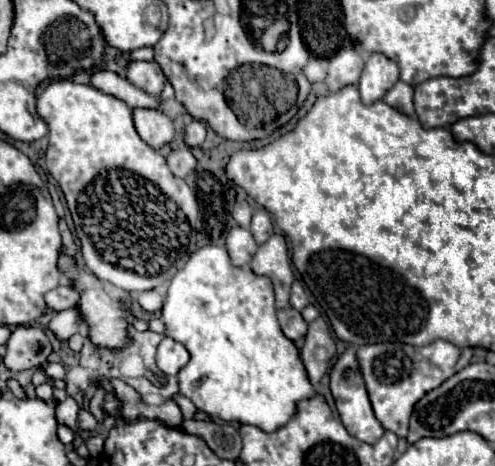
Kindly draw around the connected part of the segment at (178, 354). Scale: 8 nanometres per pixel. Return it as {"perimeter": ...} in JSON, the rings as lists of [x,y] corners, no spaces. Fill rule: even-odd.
{"perimeter":[[[166,336],[166,338],[158,344],[156,364],[158,364],[158,368],[160,368],[164,374],[176,376],[178,370],[188,364],[188,360],[190,360],[190,354],[188,354],[188,350],[186,350],[180,342],[176,342],[176,340],[172,340],[172,338]]]}

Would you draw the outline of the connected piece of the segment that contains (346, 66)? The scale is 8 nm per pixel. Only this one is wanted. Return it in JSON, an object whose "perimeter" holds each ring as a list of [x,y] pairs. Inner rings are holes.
{"perimeter":[[[354,48],[340,50],[332,60],[326,76],[326,86],[330,92],[338,92],[344,86],[356,86],[364,68],[364,58]]]}

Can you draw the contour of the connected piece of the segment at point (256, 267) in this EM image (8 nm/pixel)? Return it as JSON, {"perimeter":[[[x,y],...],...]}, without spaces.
{"perimeter":[[[274,234],[266,244],[258,248],[252,260],[252,270],[254,274],[262,274],[272,280],[276,292],[276,308],[286,308],[294,272],[288,258],[286,238],[282,234]]]}

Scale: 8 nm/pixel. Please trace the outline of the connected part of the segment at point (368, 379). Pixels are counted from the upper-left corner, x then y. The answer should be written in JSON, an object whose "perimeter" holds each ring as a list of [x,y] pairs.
{"perimeter":[[[434,340],[424,348],[408,346],[408,344],[366,344],[358,348],[358,360],[362,368],[362,376],[372,400],[372,408],[384,430],[394,432],[404,438],[408,432],[408,420],[414,410],[414,404],[430,390],[438,388],[444,380],[460,372],[466,364],[470,364],[474,356],[472,348],[458,348],[446,340]]]}

